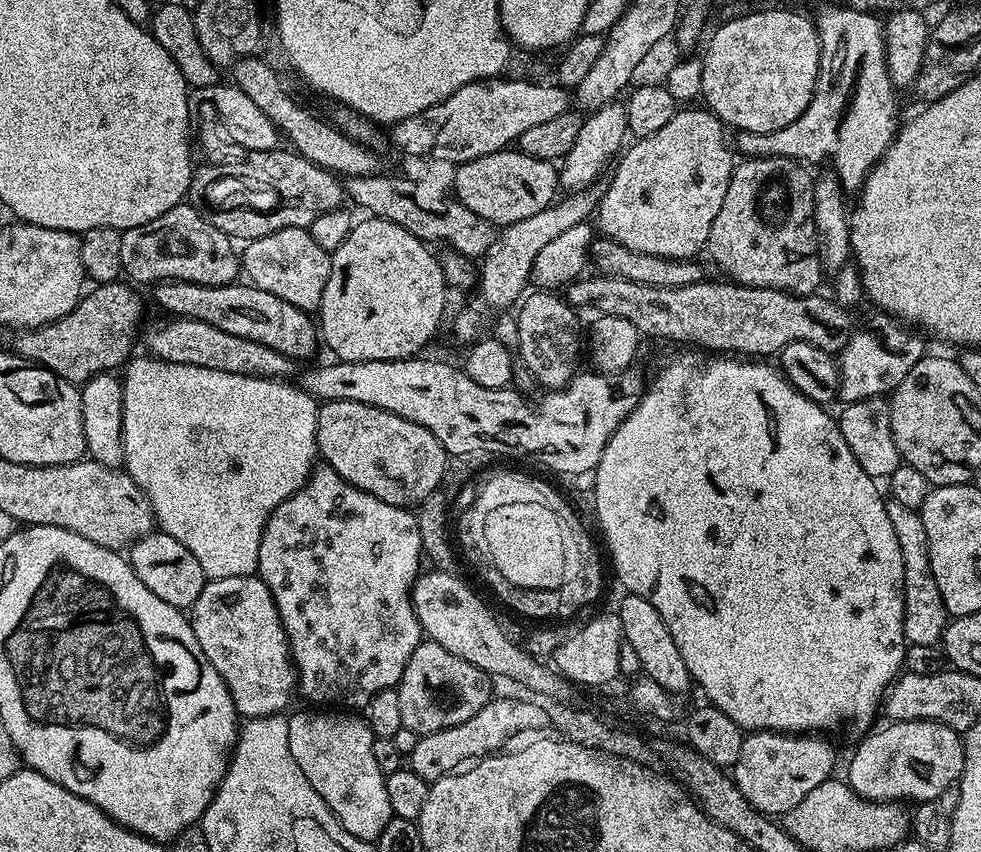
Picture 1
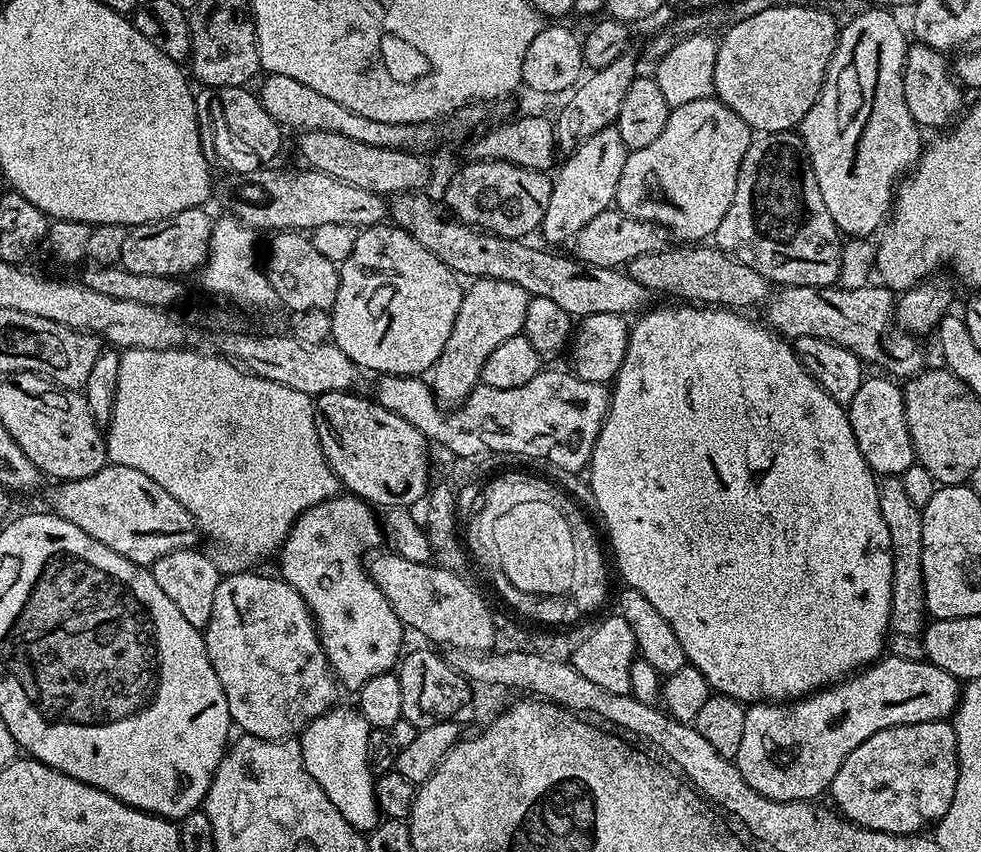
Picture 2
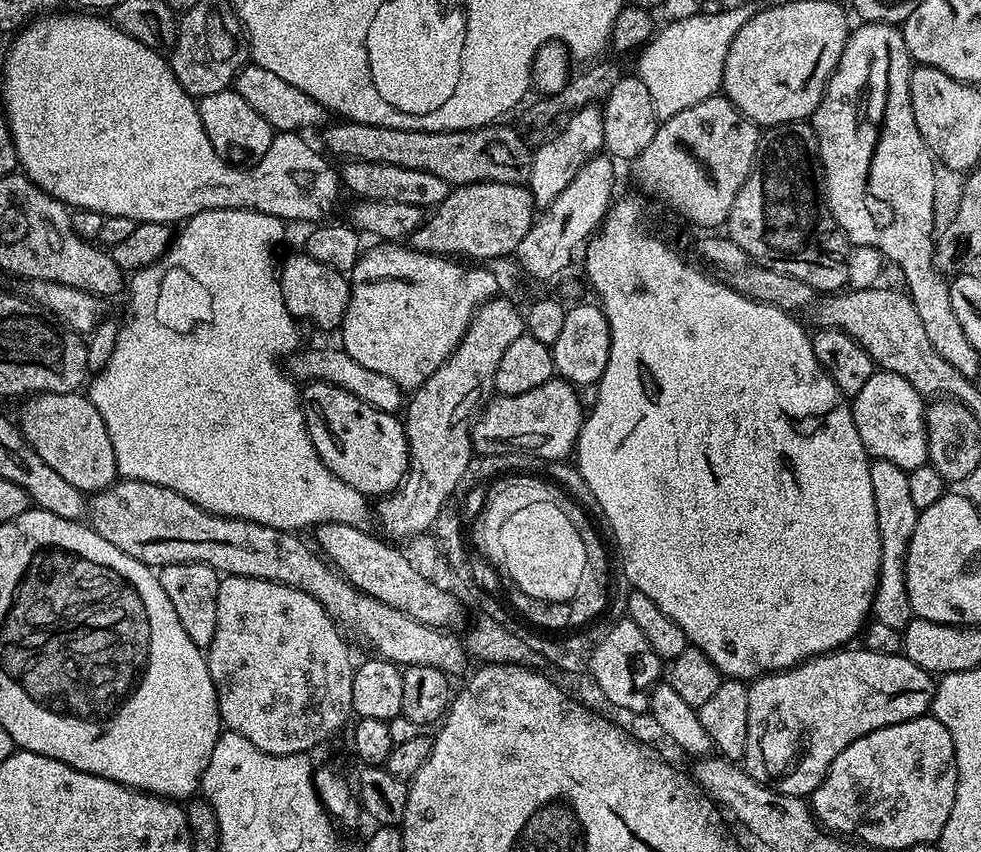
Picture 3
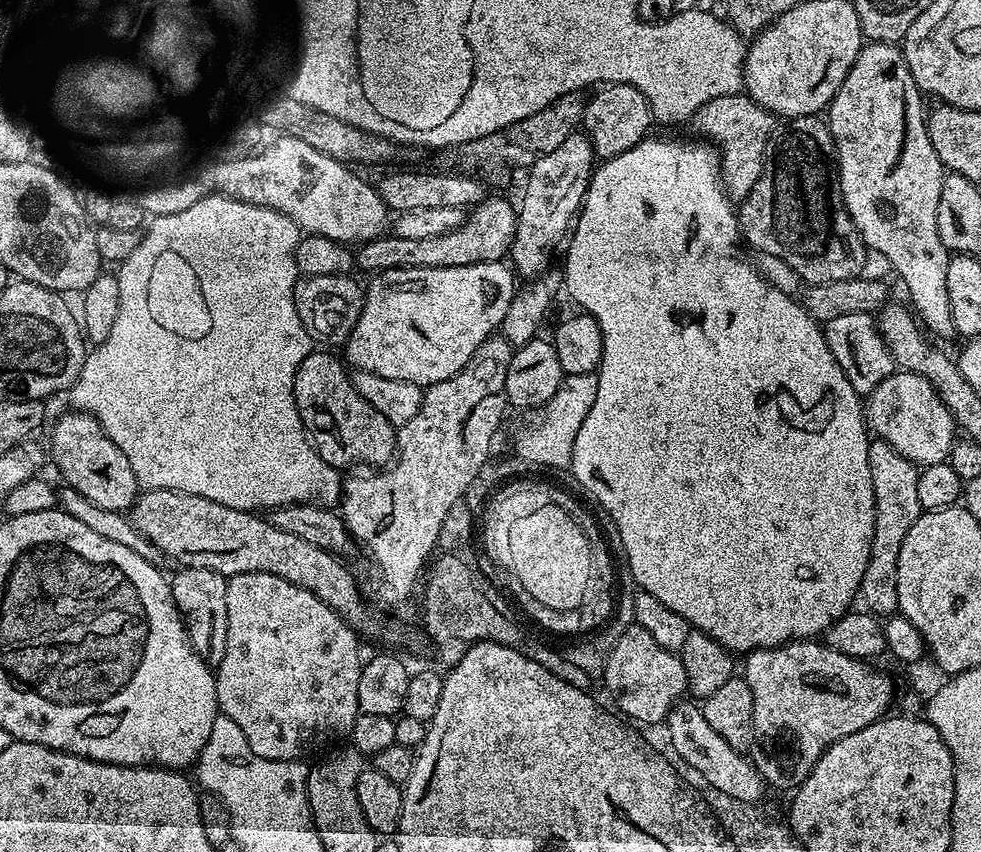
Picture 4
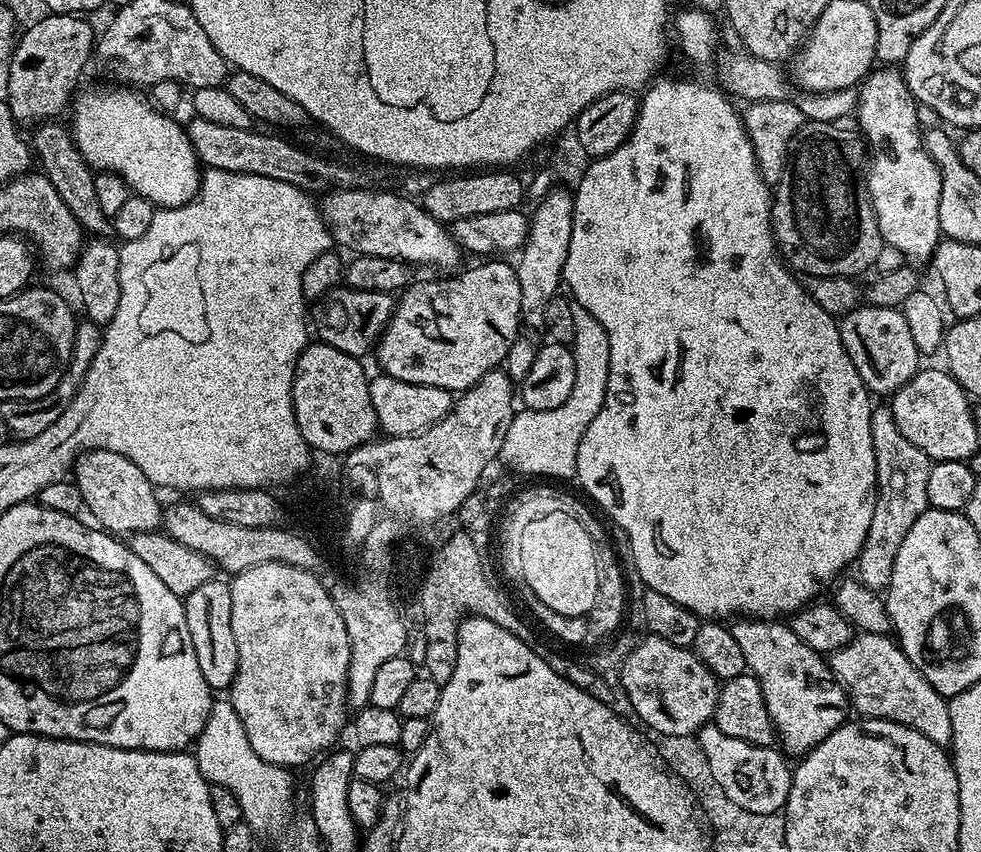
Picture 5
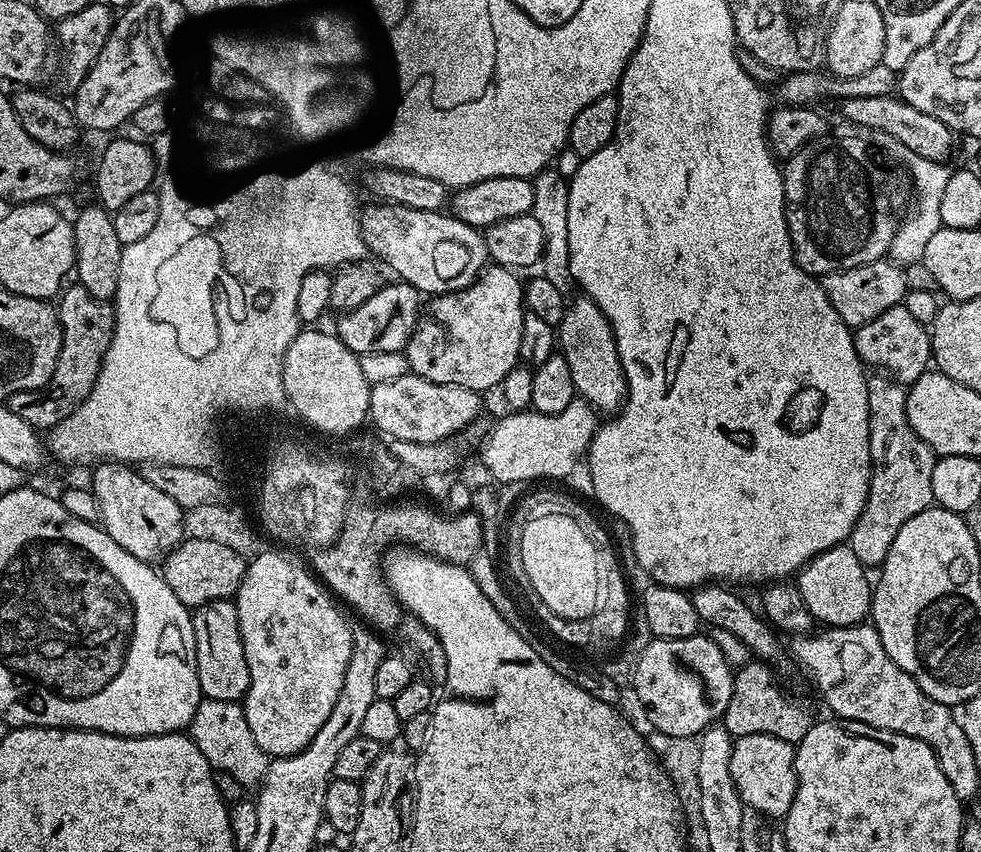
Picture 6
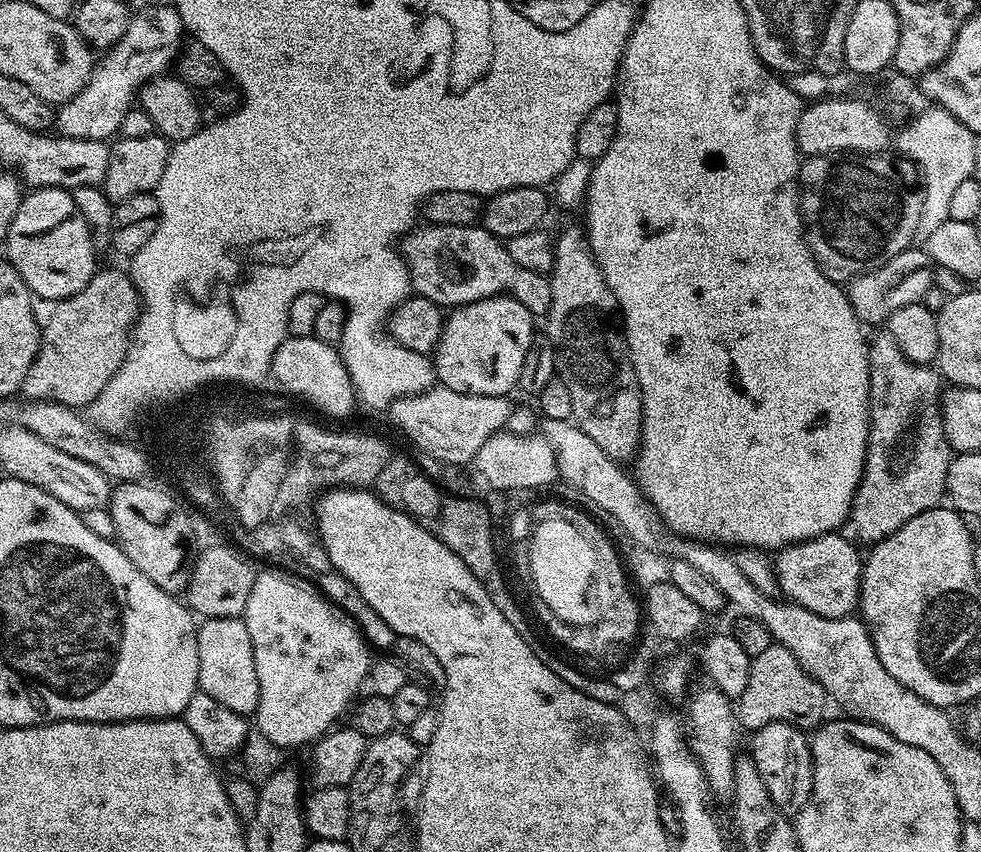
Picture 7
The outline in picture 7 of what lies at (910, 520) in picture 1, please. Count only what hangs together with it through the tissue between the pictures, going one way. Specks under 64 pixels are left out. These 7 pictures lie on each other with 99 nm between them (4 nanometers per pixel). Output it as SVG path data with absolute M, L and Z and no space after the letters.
M873 335L868 346L868 377L868 449L850 524L871 546L945 499L946 470L954 453L940 417L942 377L935 367L910 362L892 336Z

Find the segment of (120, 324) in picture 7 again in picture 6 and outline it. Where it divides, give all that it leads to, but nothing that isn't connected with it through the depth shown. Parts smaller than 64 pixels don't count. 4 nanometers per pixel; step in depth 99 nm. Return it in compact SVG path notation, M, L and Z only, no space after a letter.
M65 287L59 300L58 311L60 329L64 332L64 348L58 354L58 362L54 366L54 374L50 382L35 395L30 392L19 392L8 397L6 401L8 408L14 410L14 414L18 414L22 422L37 430L52 429L82 402L86 402L86 394L94 390L98 370L102 366L116 325L113 309L105 301L95 300L93 296L89 296L85 288Z

